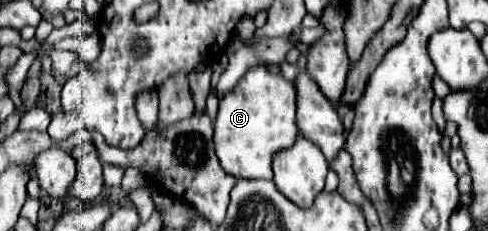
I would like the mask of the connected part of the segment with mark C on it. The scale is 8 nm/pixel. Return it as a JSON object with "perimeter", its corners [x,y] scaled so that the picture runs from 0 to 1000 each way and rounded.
{"perimeter":[[[545,286],[512,294],[496,329],[488,372],[451,433],[447,502],[439,528],[439,623],[443,623],[443,667],[463,753],[475,753],[484,771],[512,771],[512,779],[516,771],[557,779],[561,667],[602,632],[611,580],[615,563],[607,545],[607,381],[598,355],[582,346],[574,320],[549,312]]]}

